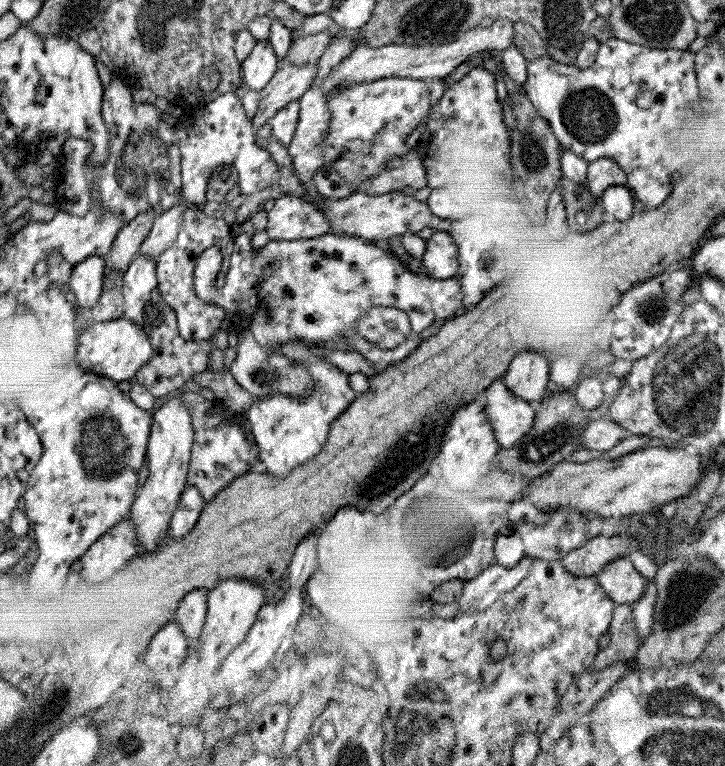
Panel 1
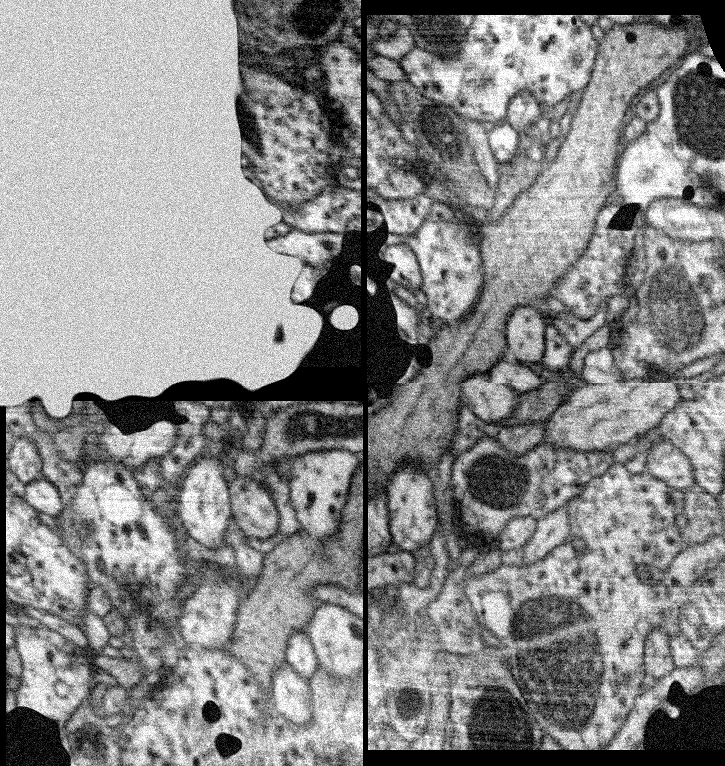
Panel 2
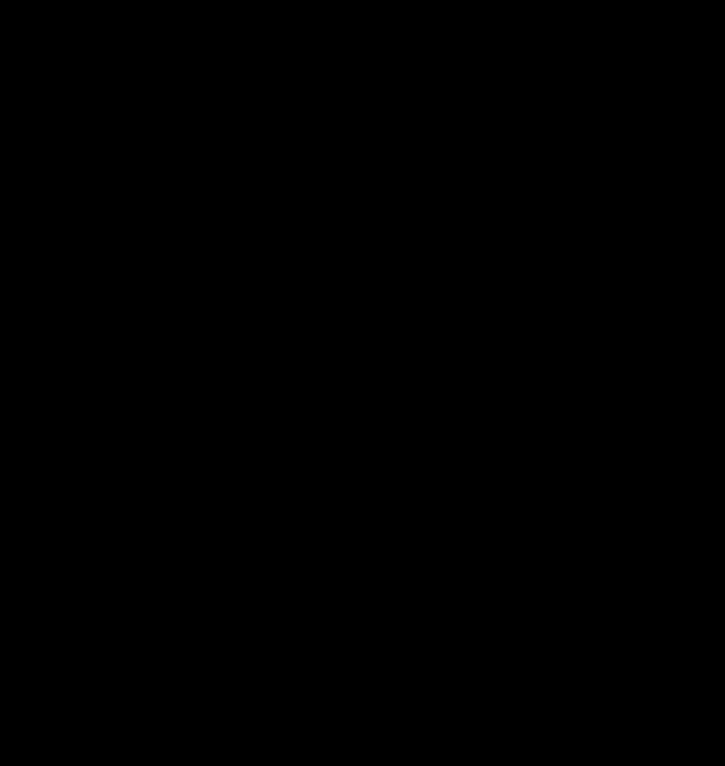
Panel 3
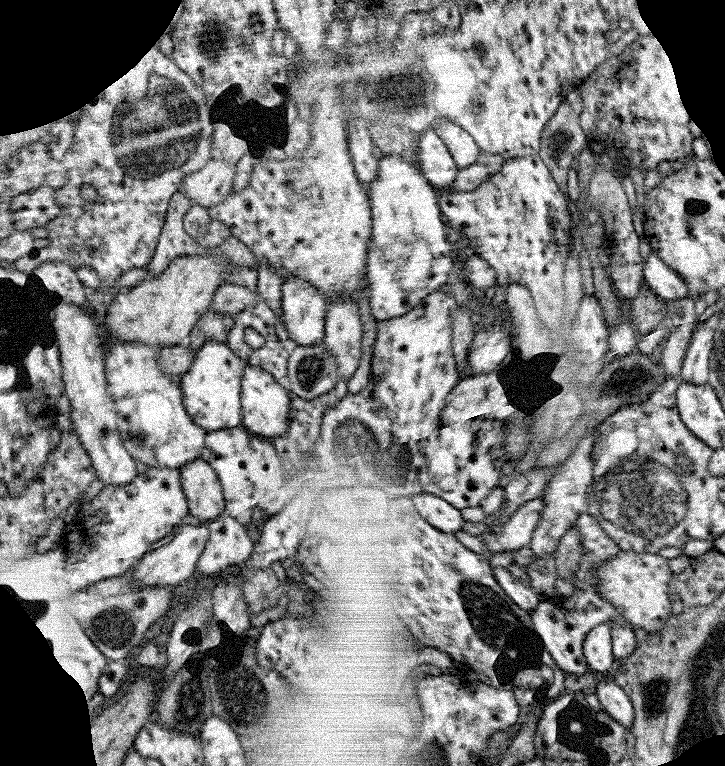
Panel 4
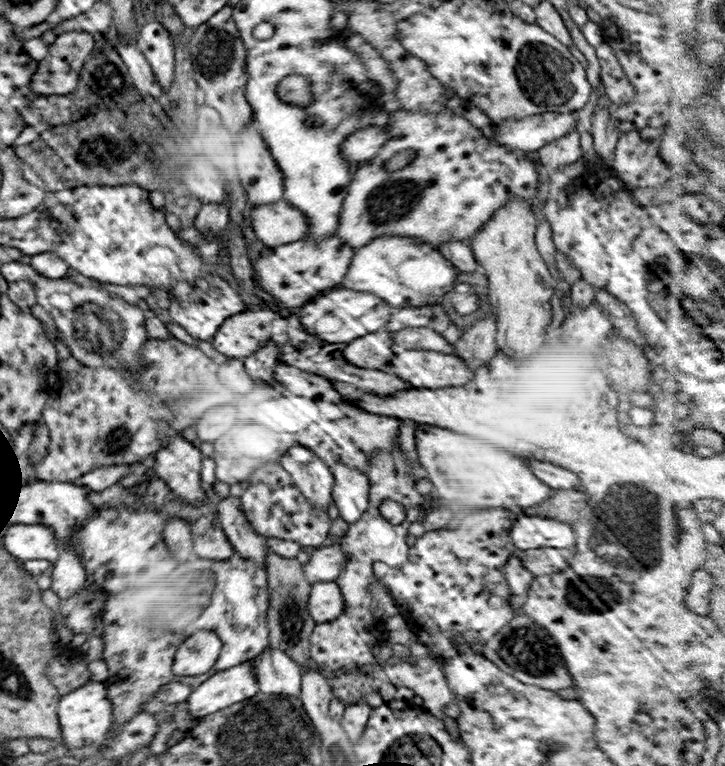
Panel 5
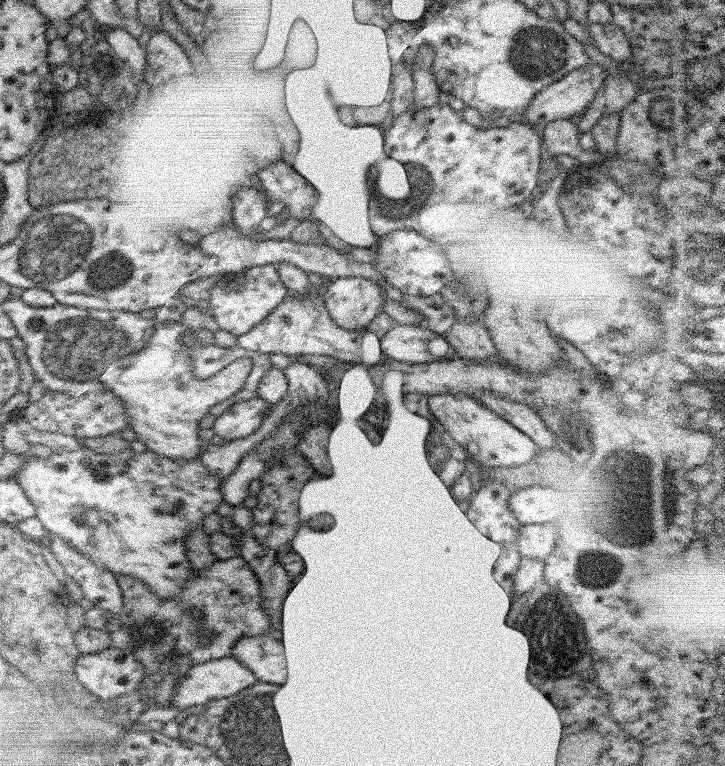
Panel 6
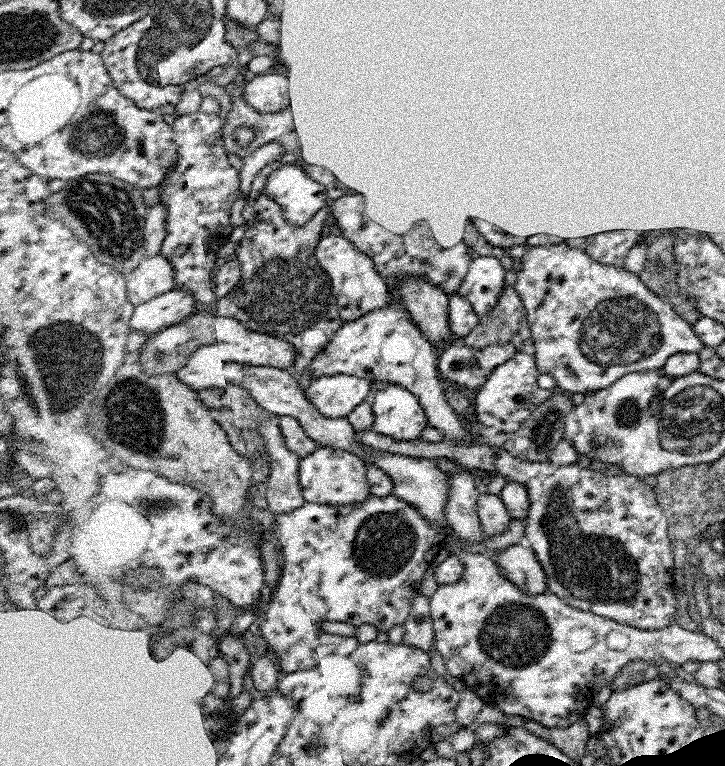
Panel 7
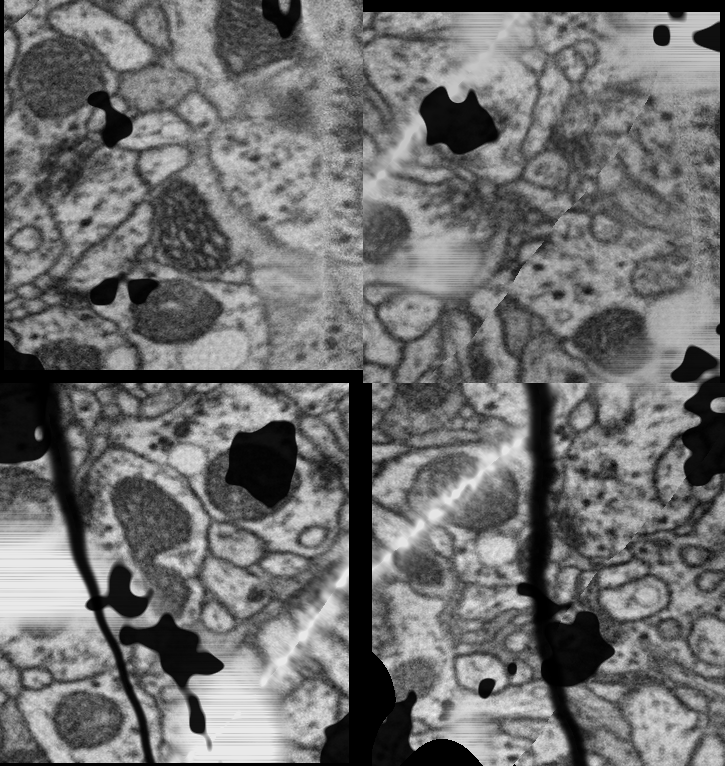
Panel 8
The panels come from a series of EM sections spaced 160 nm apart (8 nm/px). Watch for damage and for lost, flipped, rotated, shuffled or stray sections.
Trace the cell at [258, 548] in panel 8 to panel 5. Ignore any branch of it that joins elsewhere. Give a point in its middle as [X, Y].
[219, 62]

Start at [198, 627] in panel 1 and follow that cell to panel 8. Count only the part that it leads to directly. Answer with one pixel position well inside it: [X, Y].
[154, 130]

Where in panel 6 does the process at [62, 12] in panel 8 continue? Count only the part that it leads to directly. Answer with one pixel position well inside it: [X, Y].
[485, 437]

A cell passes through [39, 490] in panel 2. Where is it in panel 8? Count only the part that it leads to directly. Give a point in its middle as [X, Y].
[712, 756]

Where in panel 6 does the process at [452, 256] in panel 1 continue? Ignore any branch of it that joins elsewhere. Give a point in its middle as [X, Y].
[302, 326]

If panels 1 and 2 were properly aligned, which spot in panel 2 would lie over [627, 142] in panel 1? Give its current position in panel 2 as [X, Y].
[527, 85]

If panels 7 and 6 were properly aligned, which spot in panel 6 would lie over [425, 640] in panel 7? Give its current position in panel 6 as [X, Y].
[408, 87]

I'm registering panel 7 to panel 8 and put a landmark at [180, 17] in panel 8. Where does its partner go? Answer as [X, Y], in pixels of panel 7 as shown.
[192, 416]

